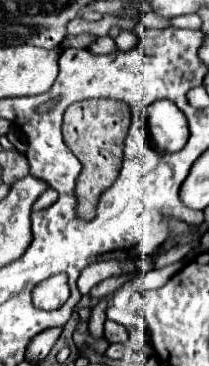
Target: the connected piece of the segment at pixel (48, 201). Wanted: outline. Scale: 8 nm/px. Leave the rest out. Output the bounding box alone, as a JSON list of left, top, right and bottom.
[34,188,58,210]

